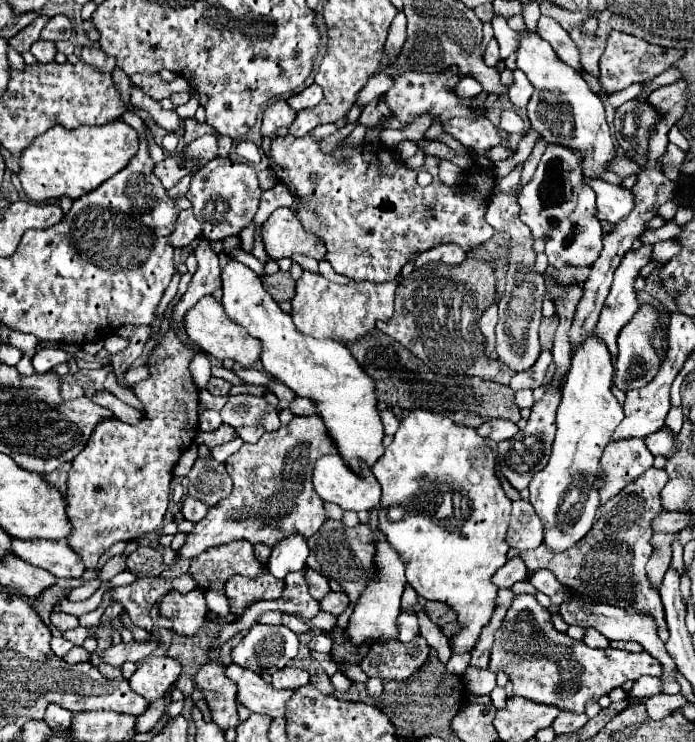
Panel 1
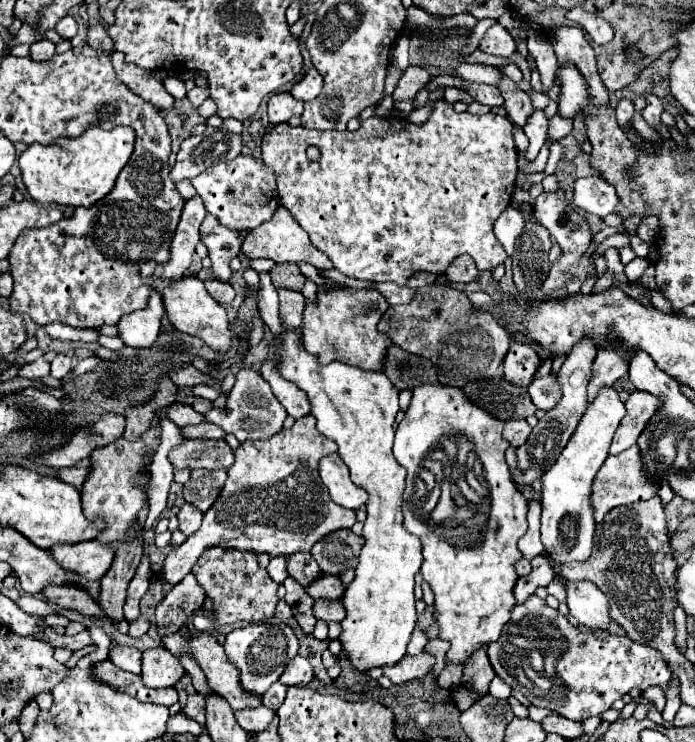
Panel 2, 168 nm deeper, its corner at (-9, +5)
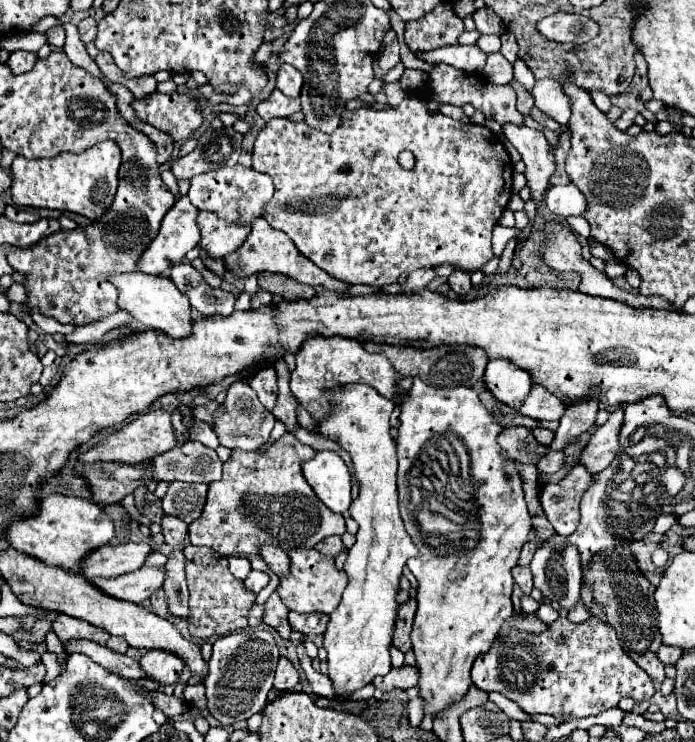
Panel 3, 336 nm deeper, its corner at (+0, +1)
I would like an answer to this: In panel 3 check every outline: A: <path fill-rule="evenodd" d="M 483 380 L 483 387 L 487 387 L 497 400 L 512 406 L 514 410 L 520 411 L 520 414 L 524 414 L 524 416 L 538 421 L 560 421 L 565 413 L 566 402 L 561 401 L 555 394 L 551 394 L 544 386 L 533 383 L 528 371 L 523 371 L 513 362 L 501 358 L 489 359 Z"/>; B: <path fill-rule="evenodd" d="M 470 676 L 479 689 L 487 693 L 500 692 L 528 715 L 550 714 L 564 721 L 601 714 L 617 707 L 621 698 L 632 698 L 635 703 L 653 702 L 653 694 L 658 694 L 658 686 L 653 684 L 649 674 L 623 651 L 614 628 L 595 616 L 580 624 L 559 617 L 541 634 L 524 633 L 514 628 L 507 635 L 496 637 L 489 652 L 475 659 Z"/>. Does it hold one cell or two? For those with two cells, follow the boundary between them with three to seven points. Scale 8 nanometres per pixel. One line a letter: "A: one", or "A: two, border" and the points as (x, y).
A: two, border (533, 383), (522, 401), (520, 410)
B: one

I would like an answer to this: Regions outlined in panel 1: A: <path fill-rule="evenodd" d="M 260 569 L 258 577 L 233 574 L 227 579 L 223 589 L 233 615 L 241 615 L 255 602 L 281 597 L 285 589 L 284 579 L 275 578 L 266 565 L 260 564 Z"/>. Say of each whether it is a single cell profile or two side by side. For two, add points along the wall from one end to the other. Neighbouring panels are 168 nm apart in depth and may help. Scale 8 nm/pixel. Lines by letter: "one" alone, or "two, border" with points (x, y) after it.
A: one

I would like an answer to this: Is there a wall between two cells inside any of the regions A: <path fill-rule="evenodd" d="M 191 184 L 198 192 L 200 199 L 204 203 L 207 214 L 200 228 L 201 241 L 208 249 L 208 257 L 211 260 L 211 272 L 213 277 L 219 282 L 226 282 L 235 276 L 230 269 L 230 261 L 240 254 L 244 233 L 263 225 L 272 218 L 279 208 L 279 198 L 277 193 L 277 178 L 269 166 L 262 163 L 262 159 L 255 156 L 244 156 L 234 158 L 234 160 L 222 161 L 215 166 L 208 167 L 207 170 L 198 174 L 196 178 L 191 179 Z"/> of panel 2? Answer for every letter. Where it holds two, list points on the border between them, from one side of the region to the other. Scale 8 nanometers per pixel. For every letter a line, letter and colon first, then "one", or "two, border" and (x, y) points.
A: two, border (209, 213), (226, 226), (238, 228), (244, 232)

